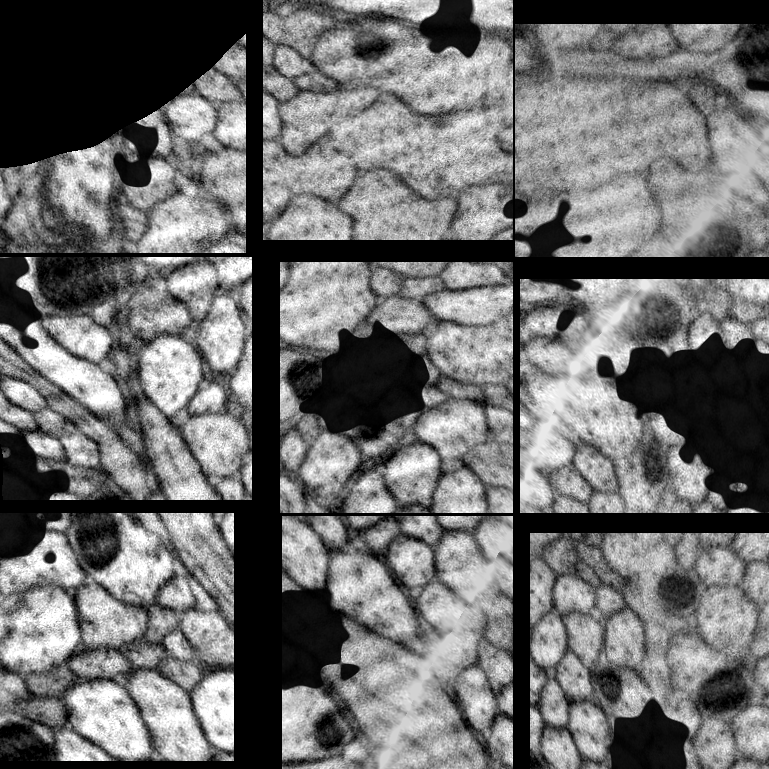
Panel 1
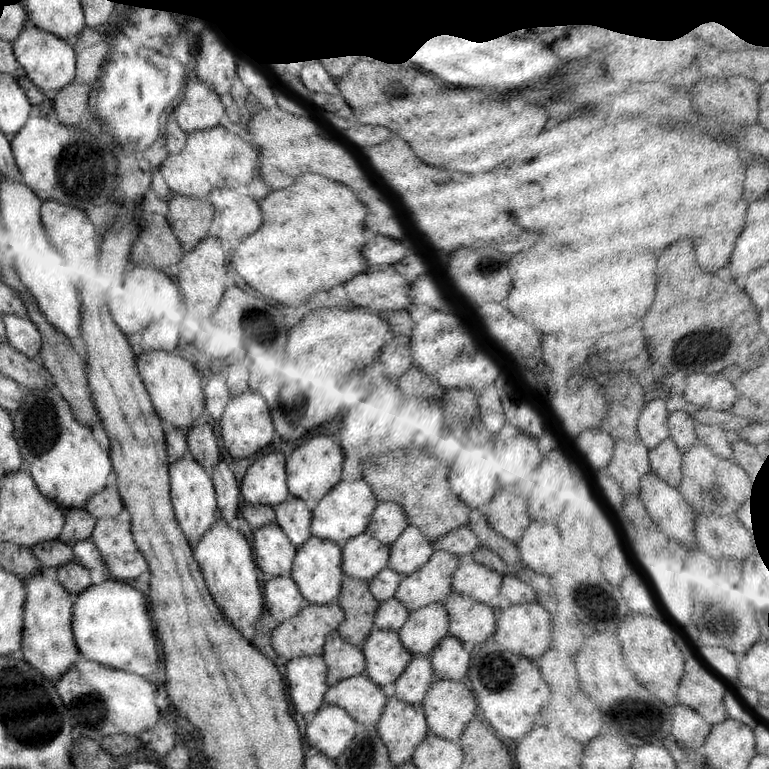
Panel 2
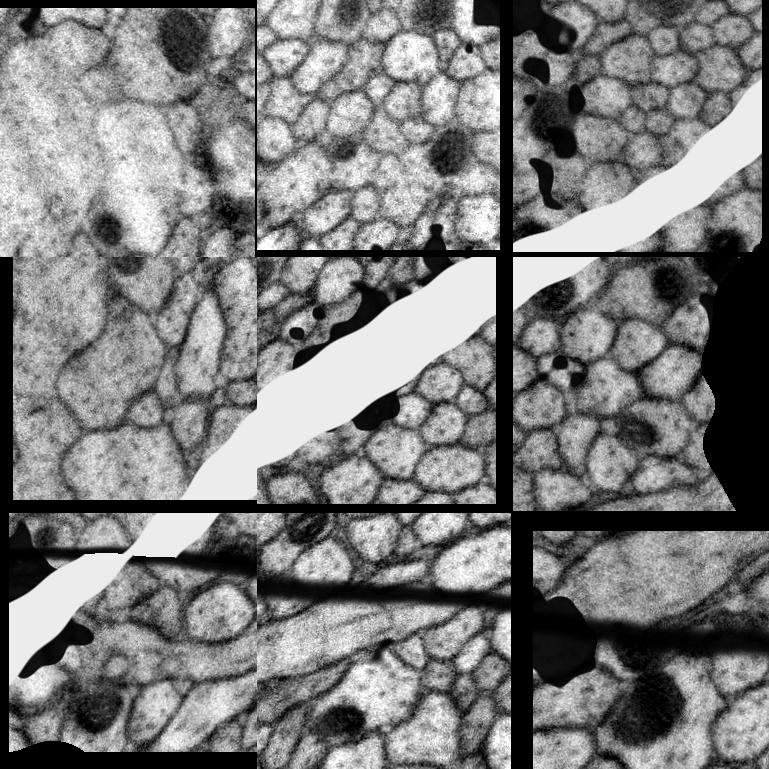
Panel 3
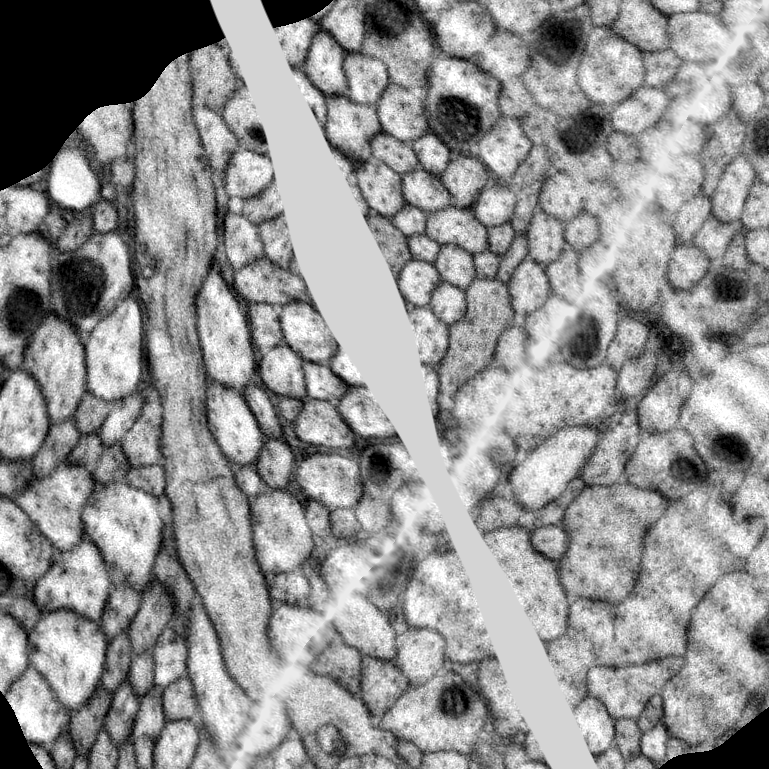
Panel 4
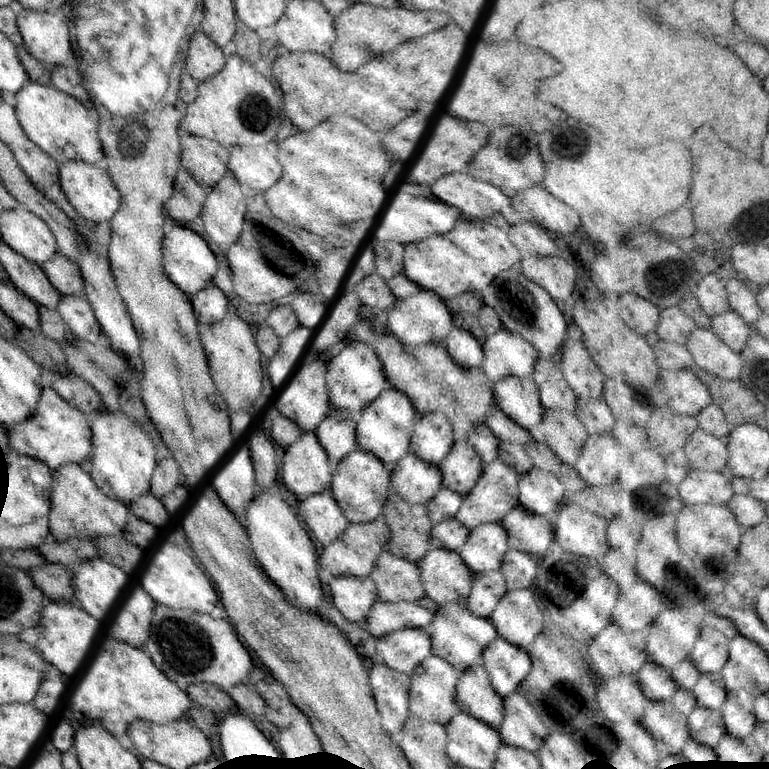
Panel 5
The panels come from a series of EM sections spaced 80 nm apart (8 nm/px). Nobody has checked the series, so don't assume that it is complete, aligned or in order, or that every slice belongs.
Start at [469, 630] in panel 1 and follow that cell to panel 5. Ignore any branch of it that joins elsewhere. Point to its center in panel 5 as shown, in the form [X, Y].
[350, 555]

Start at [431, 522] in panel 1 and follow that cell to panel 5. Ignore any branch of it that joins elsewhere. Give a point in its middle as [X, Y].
[334, 432]

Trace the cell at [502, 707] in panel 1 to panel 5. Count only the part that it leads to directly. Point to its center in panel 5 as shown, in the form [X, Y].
[385, 617]

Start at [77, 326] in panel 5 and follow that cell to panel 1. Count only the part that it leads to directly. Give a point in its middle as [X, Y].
[81, 452]

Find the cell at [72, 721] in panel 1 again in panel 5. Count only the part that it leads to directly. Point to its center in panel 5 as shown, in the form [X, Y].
[105, 593]

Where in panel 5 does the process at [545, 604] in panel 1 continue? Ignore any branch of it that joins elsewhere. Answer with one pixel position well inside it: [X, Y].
[495, 492]

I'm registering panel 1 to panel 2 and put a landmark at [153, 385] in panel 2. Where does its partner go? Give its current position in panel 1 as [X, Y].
[203, 455]

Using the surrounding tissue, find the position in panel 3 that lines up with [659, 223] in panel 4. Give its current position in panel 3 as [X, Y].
[321, 149]

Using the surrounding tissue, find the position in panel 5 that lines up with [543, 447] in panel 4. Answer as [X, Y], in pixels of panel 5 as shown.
[424, 235]

